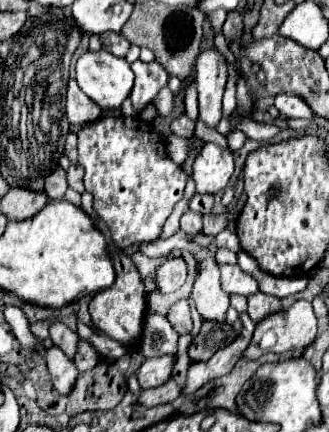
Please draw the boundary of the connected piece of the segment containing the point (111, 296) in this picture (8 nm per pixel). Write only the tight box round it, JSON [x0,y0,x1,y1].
[89,252,145,344]

